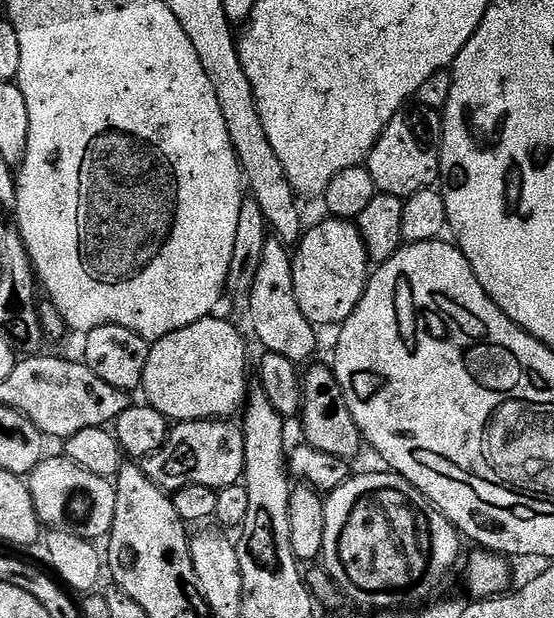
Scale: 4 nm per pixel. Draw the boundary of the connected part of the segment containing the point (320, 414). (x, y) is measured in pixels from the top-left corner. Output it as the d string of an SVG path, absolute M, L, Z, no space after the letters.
M308 365L301 378L303 381L301 419L303 418L303 434L307 437L304 438L306 445L331 456L352 460L351 458L358 456L359 449L364 449L363 434L349 412L349 404L345 404L345 396L341 392L341 384L334 369L330 365L315 365Z

